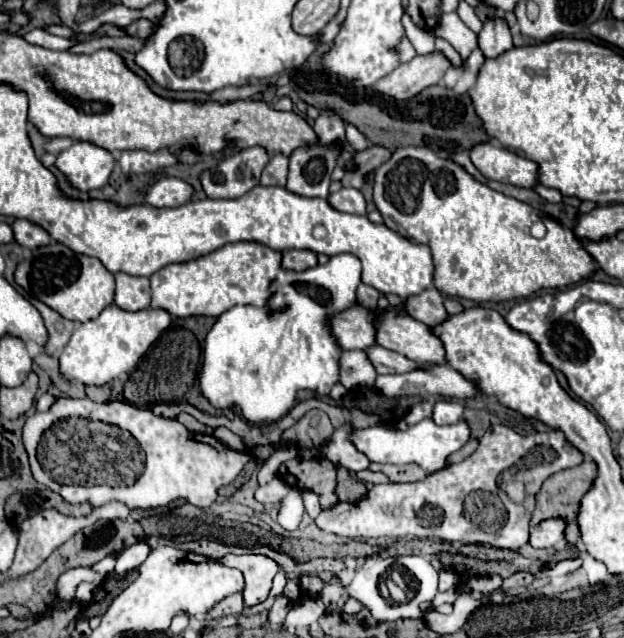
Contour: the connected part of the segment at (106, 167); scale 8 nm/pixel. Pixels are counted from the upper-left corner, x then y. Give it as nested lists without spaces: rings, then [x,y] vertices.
[[[74,143],[58,155],[56,167],[78,191],[92,191],[106,185],[114,167],[114,157],[92,143]]]

